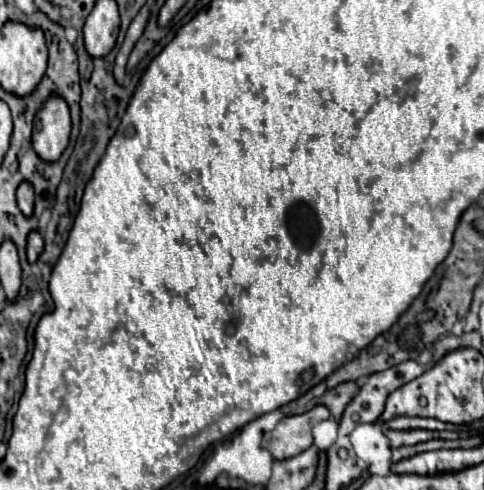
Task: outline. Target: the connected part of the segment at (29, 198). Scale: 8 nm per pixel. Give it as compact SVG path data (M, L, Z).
M27 180L21 182L17 188L17 202L23 214L29 216L33 212L33 186Z

